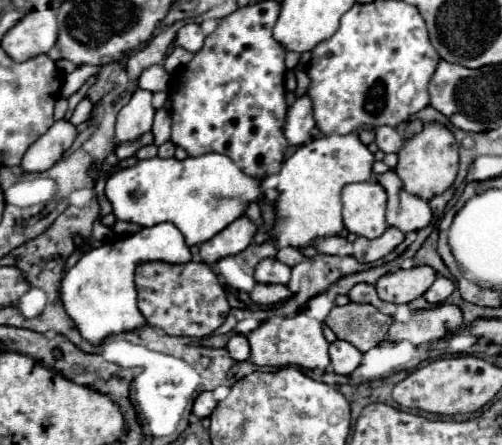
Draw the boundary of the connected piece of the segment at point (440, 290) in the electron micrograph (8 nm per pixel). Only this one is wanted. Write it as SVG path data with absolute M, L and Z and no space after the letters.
M437 277L437 281L427 289L427 293L425 293L423 297L425 297L427 303L439 305L439 303L443 303L443 301L453 293L453 289L455 289L455 285L453 285L449 279Z

